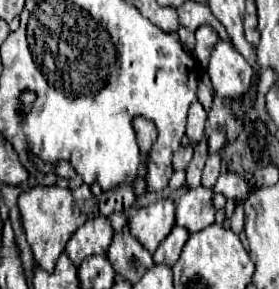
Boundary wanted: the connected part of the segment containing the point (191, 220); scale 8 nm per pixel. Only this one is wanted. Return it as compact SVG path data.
M188 189L176 203L176 225L196 233L214 223L214 213L216 209L212 205L212 189Z

